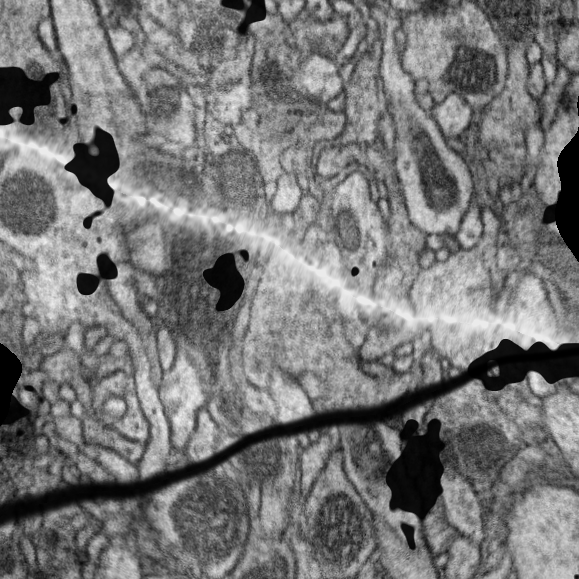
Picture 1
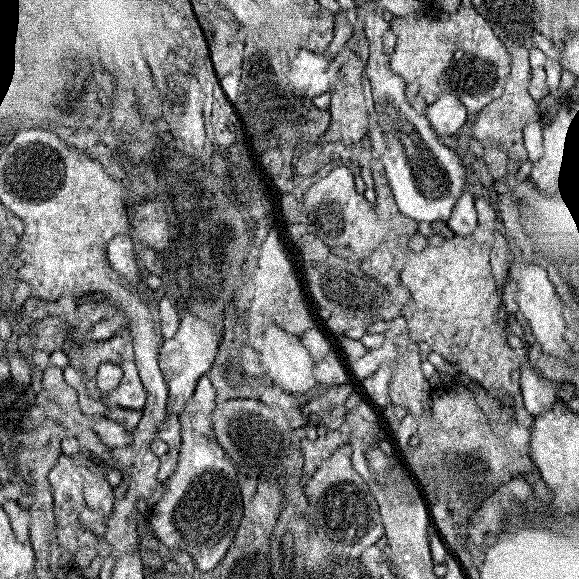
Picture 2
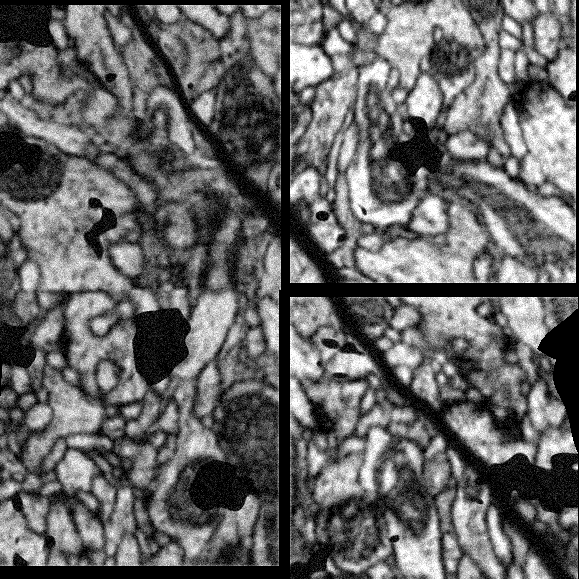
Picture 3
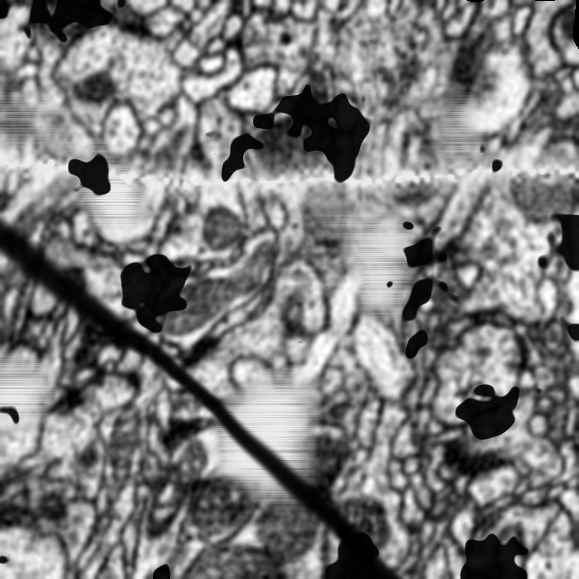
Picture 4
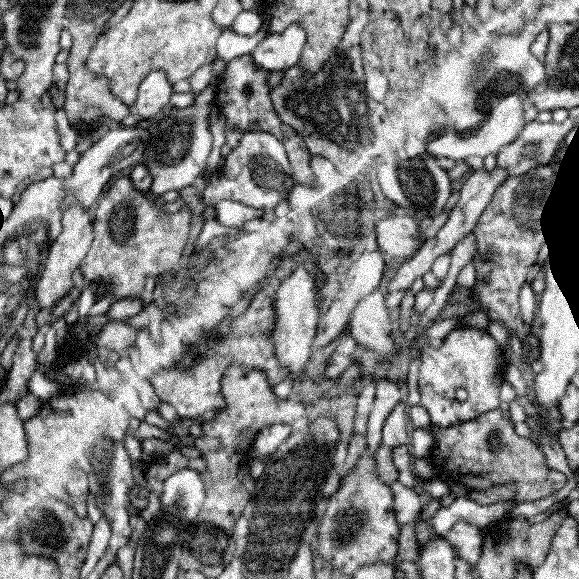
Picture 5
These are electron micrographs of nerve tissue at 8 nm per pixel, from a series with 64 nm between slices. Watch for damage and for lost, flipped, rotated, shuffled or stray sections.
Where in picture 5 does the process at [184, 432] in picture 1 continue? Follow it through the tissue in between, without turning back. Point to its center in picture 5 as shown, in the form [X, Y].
[370, 322]

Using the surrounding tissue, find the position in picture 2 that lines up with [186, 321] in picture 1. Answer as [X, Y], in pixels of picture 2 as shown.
[189, 296]

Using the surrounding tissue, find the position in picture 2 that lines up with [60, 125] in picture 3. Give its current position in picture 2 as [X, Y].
[61, 115]

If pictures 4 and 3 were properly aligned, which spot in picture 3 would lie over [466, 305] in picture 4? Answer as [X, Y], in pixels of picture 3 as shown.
[121, 288]

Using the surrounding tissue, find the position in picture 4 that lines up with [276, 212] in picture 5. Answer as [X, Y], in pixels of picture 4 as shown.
[228, 259]

